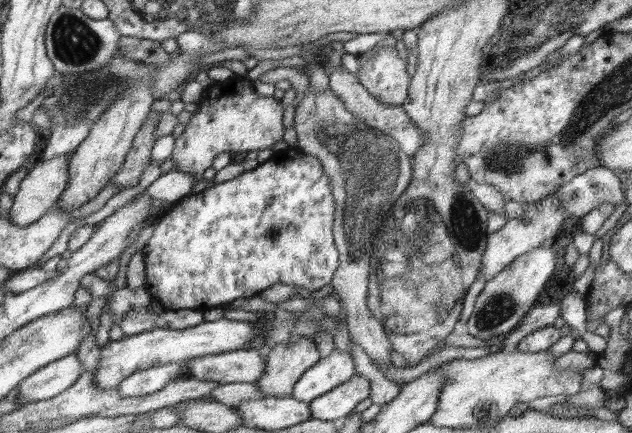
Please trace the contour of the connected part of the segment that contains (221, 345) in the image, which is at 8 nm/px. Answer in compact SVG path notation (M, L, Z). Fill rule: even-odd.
M225 317L217 321L204 321L202 324L180 330L156 327L154 330L134 336L124 336L120 340L110 341L101 348L99 369L94 370L96 388L104 390L118 388L124 379L148 368L186 364L191 359L248 349L254 336L250 322Z

